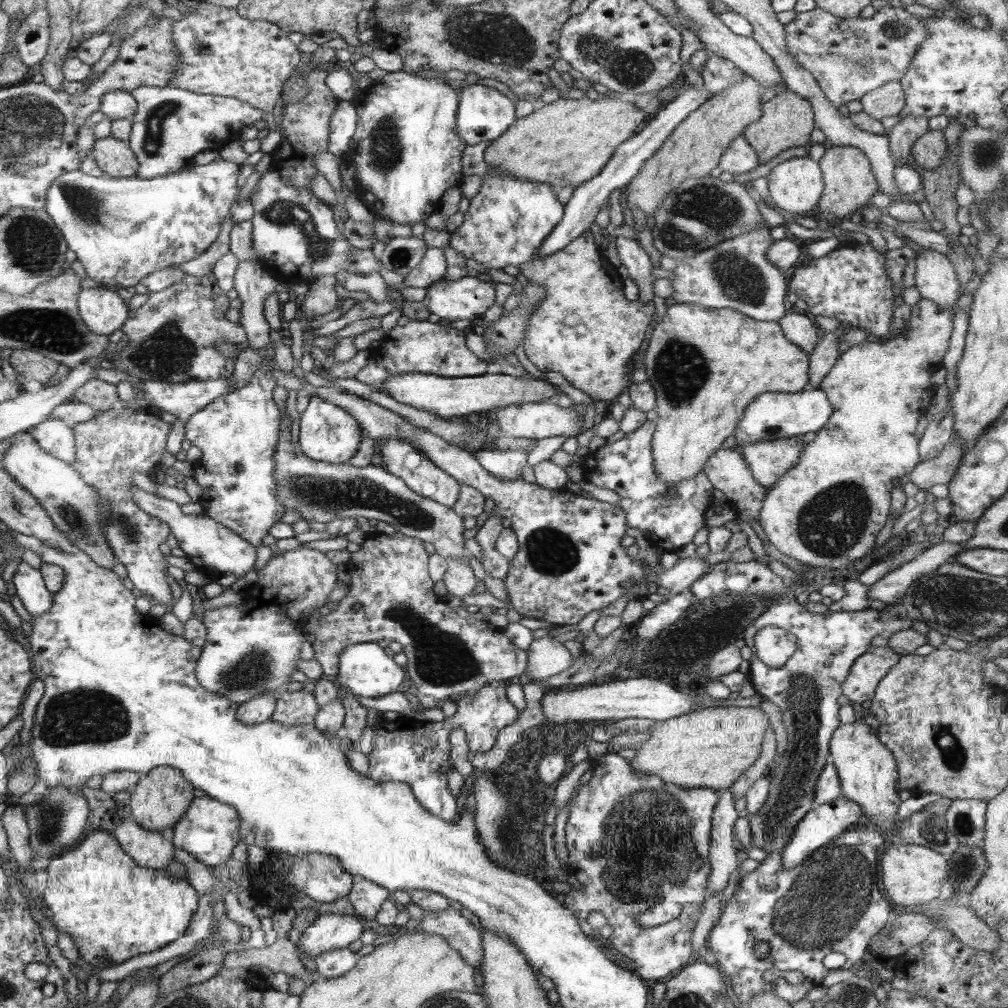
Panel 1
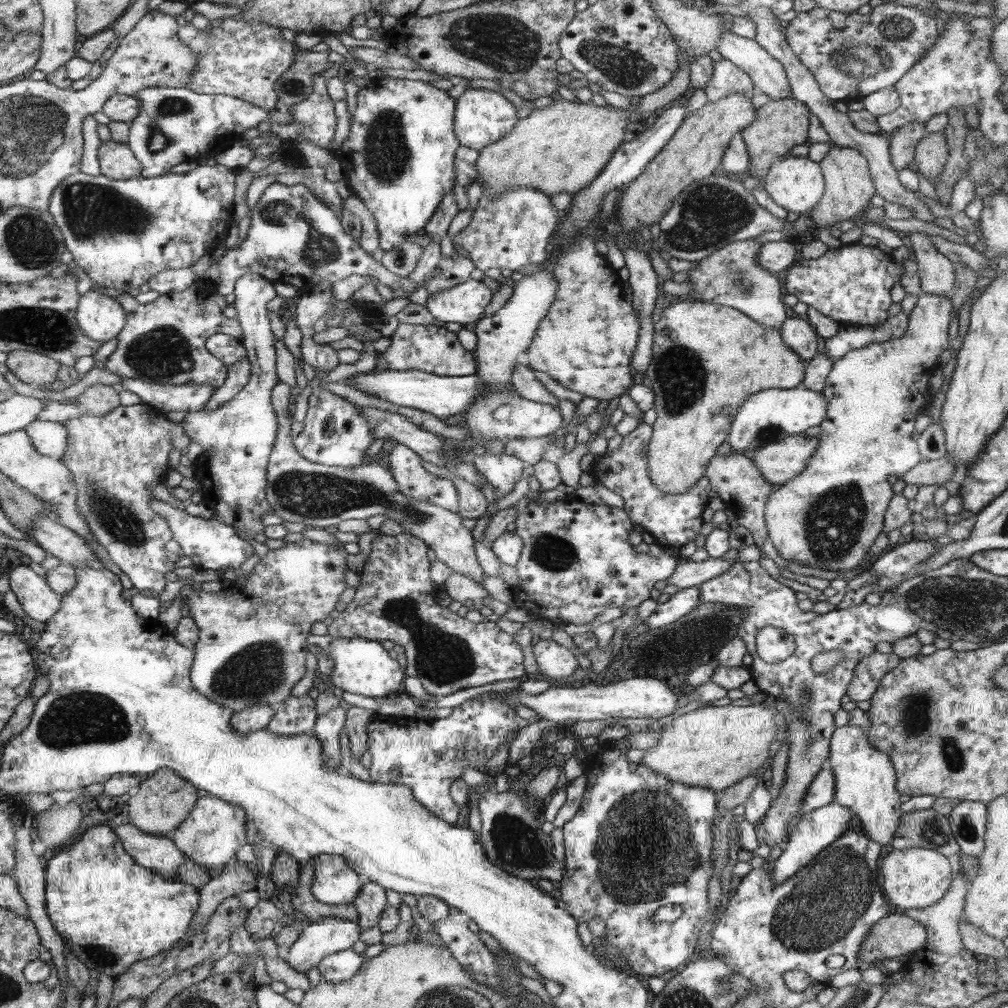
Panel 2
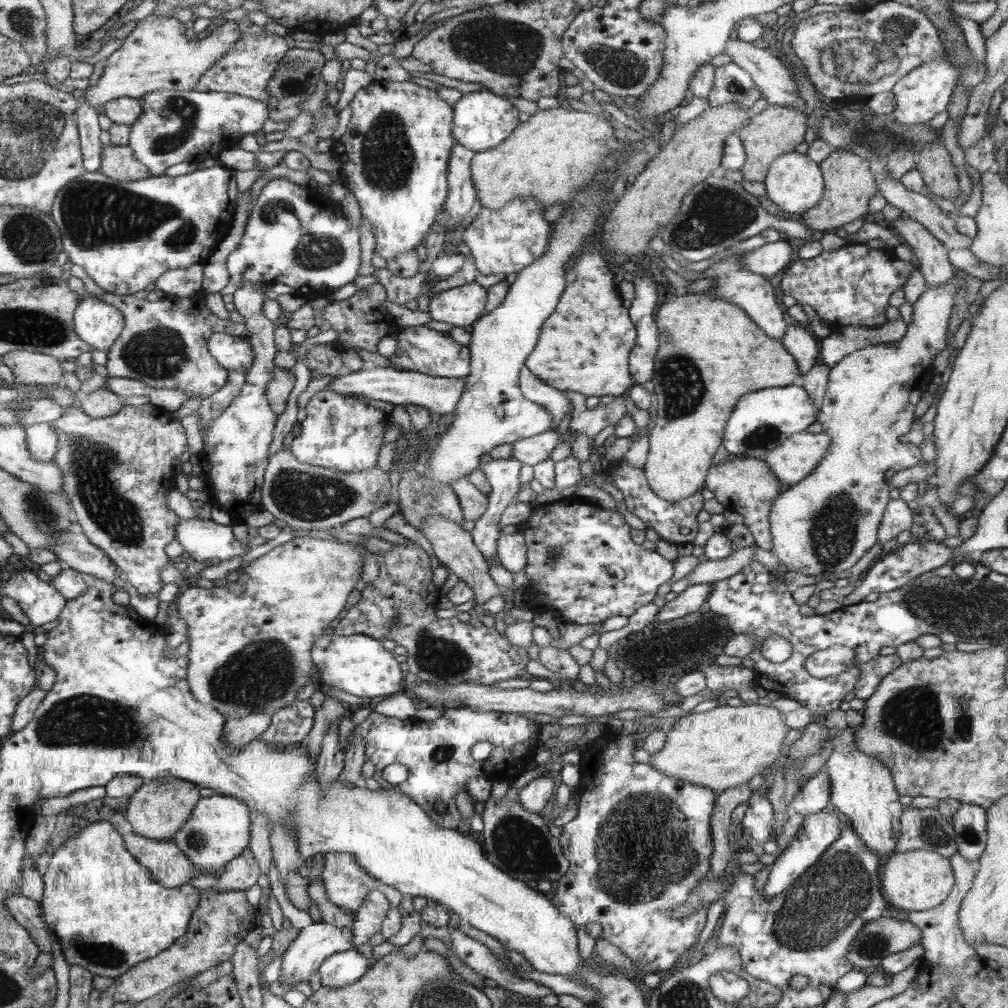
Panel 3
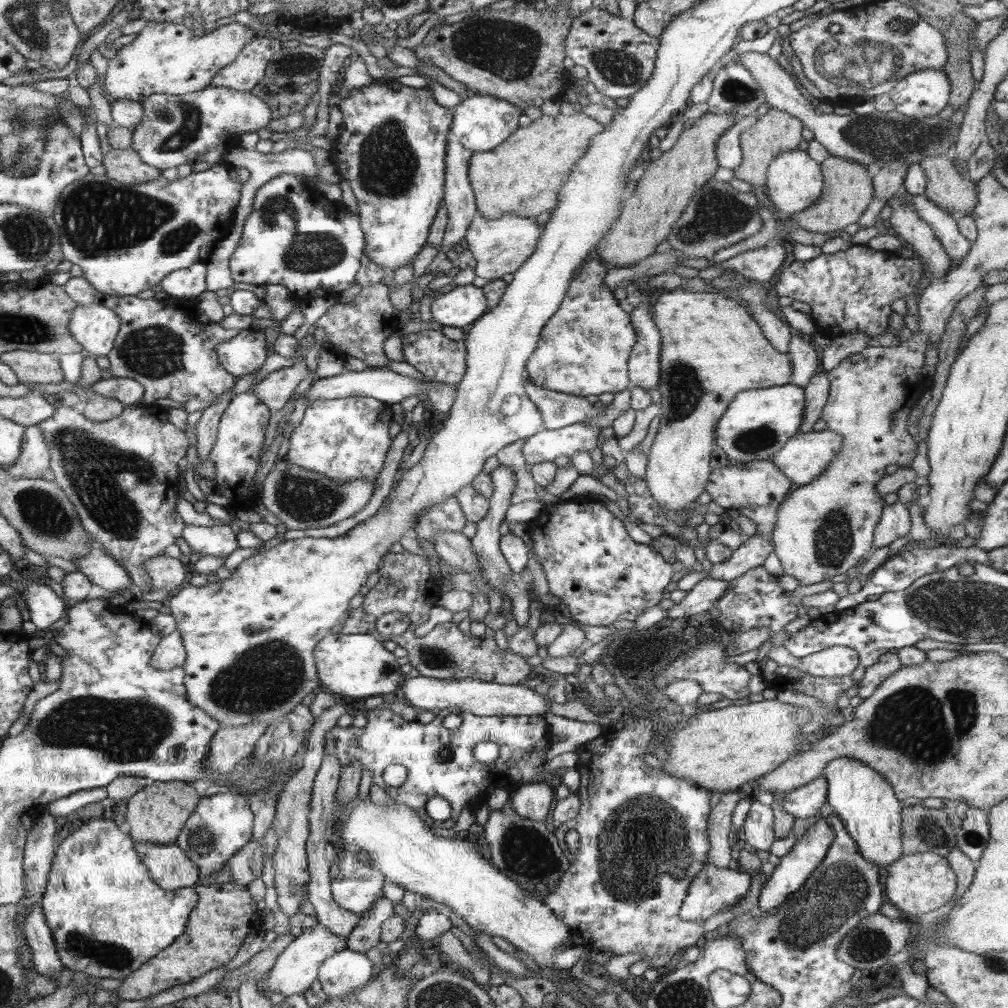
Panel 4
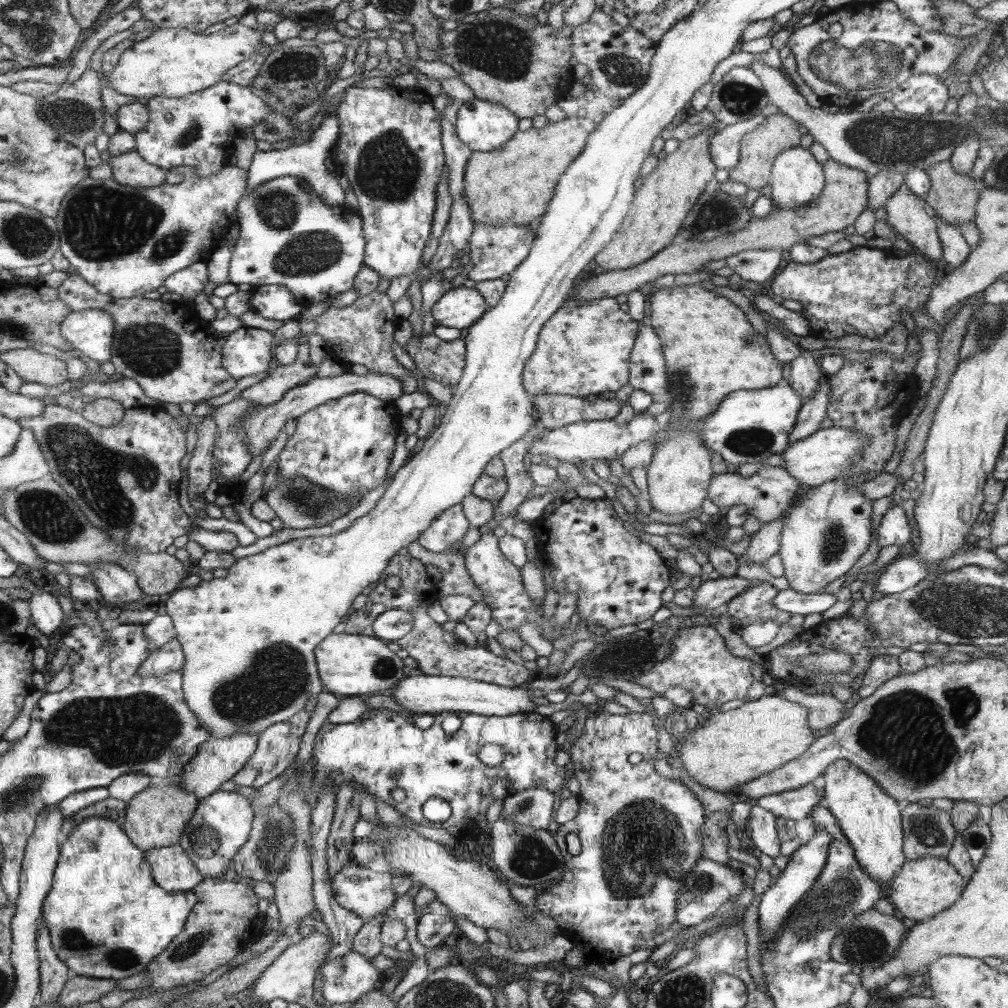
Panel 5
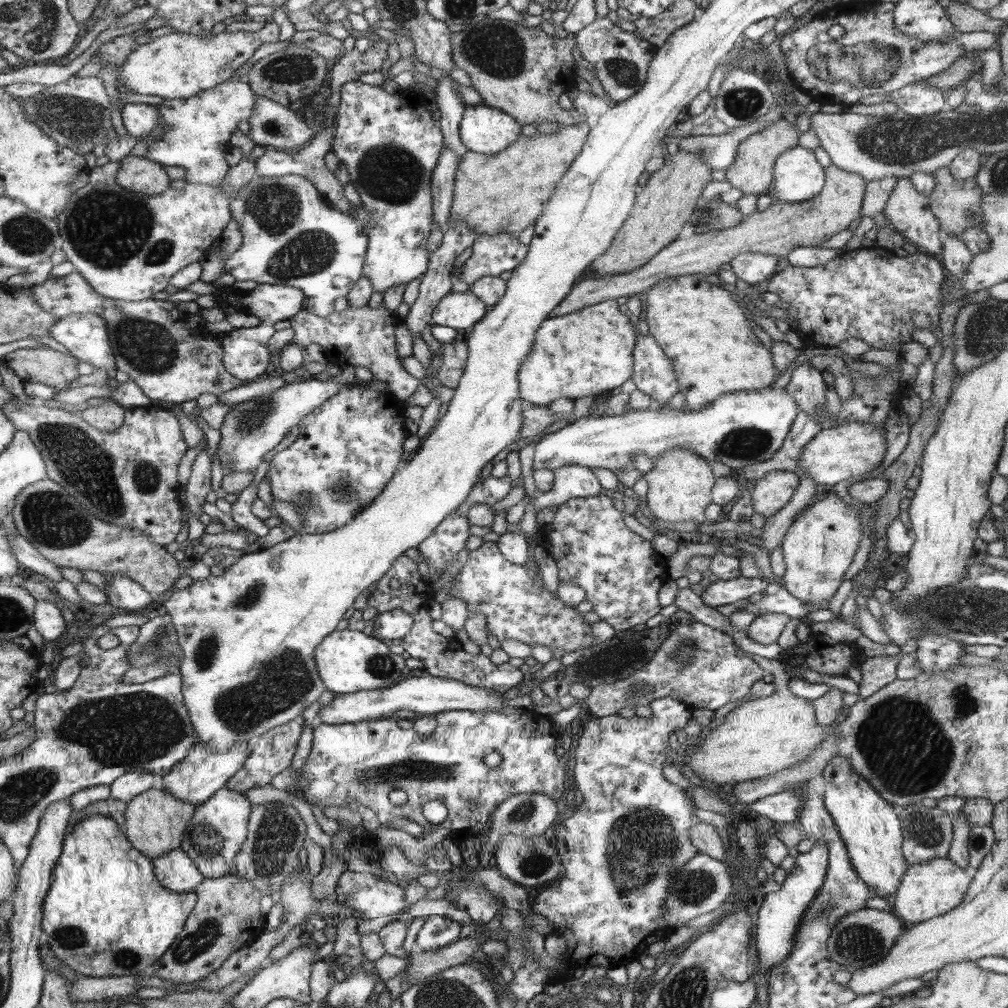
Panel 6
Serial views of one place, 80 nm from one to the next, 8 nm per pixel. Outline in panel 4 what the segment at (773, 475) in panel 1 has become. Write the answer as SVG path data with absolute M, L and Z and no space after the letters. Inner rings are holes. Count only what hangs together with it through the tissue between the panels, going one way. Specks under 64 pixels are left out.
M828 429L806 434L796 433L769 460L794 485L804 486L814 482L826 471L826 467L836 459L840 447L842 436Z

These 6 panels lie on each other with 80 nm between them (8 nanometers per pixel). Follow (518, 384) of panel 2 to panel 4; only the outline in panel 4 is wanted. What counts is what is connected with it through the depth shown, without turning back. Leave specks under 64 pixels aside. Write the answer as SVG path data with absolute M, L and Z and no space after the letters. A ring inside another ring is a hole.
M526 374L526 392L541 411L544 430L556 430L588 420L607 409L607 404L589 402L586 397L536 386Z

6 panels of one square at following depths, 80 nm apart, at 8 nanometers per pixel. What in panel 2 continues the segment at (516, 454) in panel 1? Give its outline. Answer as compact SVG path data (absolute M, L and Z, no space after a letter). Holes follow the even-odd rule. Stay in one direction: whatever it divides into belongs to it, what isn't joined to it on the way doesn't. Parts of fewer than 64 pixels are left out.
M486 452L484 456L474 456L474 467L486 477L486 481L496 489L496 501L510 494L521 480L526 462L516 456L492 455Z

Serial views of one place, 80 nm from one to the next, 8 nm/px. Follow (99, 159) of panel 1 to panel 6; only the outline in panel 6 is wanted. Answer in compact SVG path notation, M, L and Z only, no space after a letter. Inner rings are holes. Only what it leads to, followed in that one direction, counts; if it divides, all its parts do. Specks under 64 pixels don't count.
M125 156L122 160L119 160L121 166L117 171L116 184L121 185L122 188L129 190L130 192L139 192L146 196L156 196L157 194L163 194L170 188L170 178L166 174L166 169L156 161L148 160L146 157L140 156Z

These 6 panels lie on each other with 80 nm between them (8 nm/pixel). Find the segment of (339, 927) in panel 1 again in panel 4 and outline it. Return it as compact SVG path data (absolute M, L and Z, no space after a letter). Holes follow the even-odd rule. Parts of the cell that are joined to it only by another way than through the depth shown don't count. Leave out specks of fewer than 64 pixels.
M318 924L313 928L306 928L303 932L296 933L295 940L278 956L276 964L267 973L268 980L261 981L261 991L266 996L270 993L281 993L284 997L304 995L320 974L321 965L334 954L346 949L348 949L347 940L334 935L324 926Z

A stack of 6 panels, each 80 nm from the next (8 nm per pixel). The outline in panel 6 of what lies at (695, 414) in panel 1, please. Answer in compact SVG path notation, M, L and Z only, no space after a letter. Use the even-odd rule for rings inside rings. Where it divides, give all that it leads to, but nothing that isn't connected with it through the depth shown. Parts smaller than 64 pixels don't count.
M699 274L675 276L653 284L645 290L646 312L644 320L649 326L649 334L670 356L680 392L686 396L685 409L694 411L706 408L714 399L724 393L755 391L770 387L776 380L772 353L756 337L745 310L732 297L733 289L723 283L712 284ZM672 449L658 457L652 471L644 476L649 486L644 499L654 518L665 523L703 522L704 528L707 525L705 510L712 503L712 487L716 481L711 465L690 449Z

